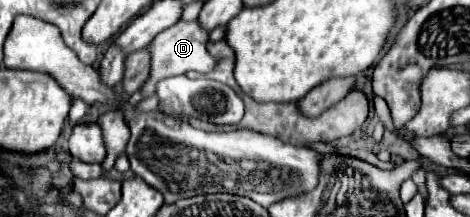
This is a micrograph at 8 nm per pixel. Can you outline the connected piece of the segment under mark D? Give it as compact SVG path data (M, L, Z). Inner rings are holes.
M180 20L176 22L176 26L170 26L168 30L160 32L150 48L152 48L152 70L150 70L150 78L146 80L144 88L142 88L142 94L144 98L152 96L154 94L154 88L156 88L156 82L160 82L162 78L168 78L168 76L176 76L176 74L186 74L190 70L196 70L200 74L208 74L216 68L218 64L218 58L212 56L208 50L206 50L206 42L208 42L208 36L210 32L206 32L202 26L200 26L200 20L192 20L192 22L186 22L186 20Z

